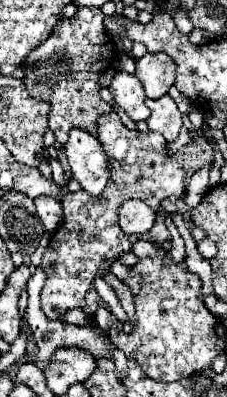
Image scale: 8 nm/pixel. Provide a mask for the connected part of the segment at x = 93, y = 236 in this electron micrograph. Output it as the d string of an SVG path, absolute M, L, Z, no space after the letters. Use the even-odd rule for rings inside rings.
M105 113L97 121L99 141L109 157L111 175L105 191L99 197L91 197L89 193L67 193L63 197L63 219L59 229L51 235L49 247L43 255L41 267L47 273L45 287L41 291L41 307L49 319L59 319L67 309L81 307L87 313L95 313L99 305L105 301L97 295L93 287L93 277L103 275L109 265L123 251L131 251L131 245L137 239L145 239L151 243L163 243L169 247L169 231L165 227L165 213L159 209L161 201L169 199L171 203L179 203L185 197L185 171L179 167L173 153L167 151L167 141L159 137L159 133L139 133L127 129L117 113ZM127 199L141 199L155 211L155 223L151 231L143 235L127 235L121 231L117 217L119 207Z

